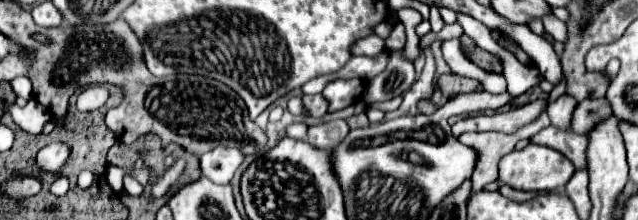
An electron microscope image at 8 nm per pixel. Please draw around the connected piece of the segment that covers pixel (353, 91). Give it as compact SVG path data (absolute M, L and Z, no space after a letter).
M338 79L326 85L322 97L328 101L328 113L340 111L362 97L364 81L362 79Z

